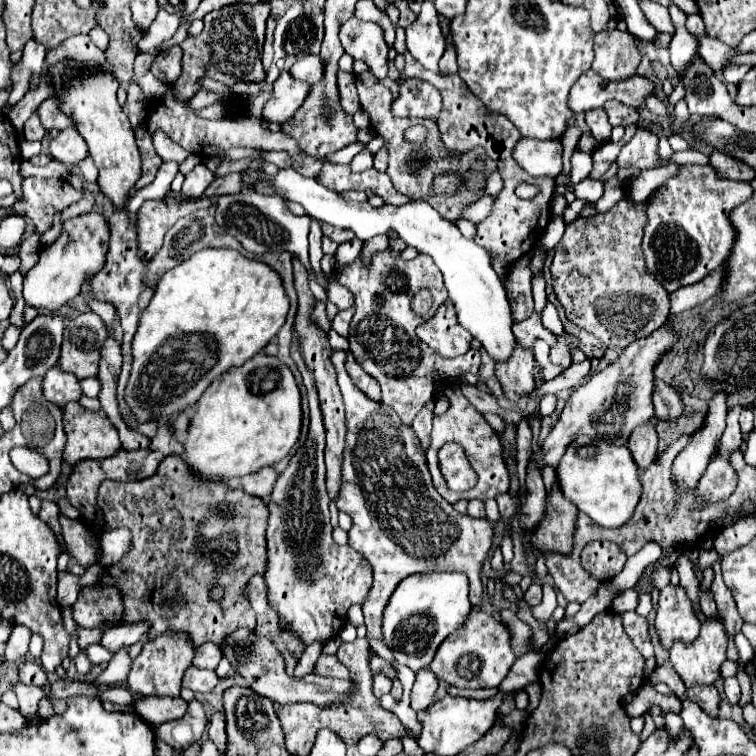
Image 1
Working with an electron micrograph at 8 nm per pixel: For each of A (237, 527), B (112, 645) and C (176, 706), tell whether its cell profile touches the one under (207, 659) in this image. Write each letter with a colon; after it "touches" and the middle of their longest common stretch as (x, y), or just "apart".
A: touches (208, 641)
B: apart
C: apart

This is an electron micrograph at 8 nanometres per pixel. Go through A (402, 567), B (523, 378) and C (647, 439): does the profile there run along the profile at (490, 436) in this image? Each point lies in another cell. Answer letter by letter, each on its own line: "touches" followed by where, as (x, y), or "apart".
A: touches (432, 482)
B: apart
C: apart

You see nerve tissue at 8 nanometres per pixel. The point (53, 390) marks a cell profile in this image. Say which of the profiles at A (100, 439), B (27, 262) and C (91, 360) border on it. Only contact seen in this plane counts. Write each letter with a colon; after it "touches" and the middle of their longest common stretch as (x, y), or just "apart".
A: touches (70, 402)
B: apart
C: touches (68, 372)

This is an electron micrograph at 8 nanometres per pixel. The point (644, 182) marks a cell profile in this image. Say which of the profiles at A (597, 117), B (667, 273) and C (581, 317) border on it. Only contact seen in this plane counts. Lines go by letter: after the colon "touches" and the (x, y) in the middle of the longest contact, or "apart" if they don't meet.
A: apart
B: touches (665, 181)
C: touches (633, 199)

